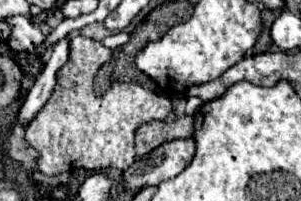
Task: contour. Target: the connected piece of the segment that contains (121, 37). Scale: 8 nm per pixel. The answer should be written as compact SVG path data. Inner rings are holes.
M121 31L121 33L113 33L113 35L105 37L105 39L103 39L103 45L109 47L109 49L117 49L117 47L125 45L127 41L129 41L129 35L127 35L125 31Z

